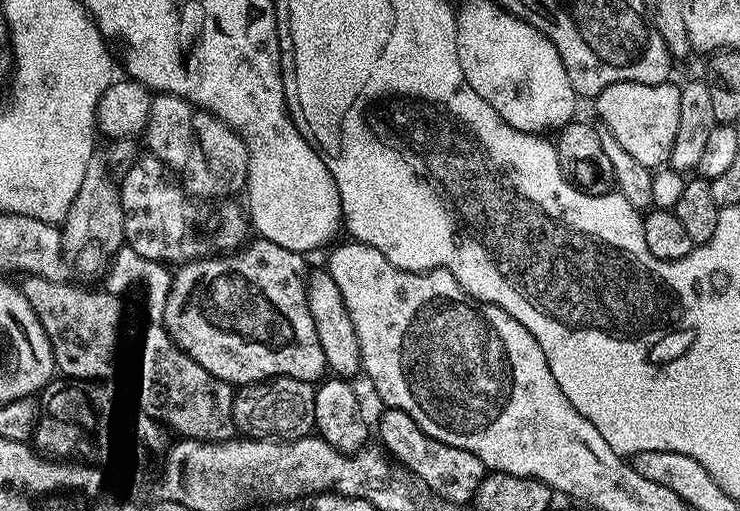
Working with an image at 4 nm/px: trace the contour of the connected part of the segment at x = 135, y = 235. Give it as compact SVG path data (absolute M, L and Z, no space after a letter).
M151 154L141 155L126 169L128 173L120 187L127 247L165 266L188 264L191 260L204 262L245 247L244 239L248 236L248 230L250 232L250 217L241 205L239 208L235 204L235 199L224 198L213 202L211 199L189 196L168 165Z

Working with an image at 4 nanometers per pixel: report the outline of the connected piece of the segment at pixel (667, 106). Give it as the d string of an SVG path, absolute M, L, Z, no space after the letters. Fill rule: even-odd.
M618 82L614 86L606 86L606 90L595 97L594 104L600 115L599 123L610 130L626 154L630 154L642 166L656 170L668 164L670 150L674 146L674 134L678 134L679 101L680 88L672 85L672 82Z

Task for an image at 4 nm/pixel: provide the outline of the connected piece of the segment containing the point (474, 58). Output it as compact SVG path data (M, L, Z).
M480 2L460 10L456 22L456 41L458 42L458 62L464 68L466 82L494 106L494 110L510 126L523 132L548 134L548 131L559 130L566 124L573 123L578 97L570 86L566 66L554 47L537 28L525 20L511 16L499 5Z

